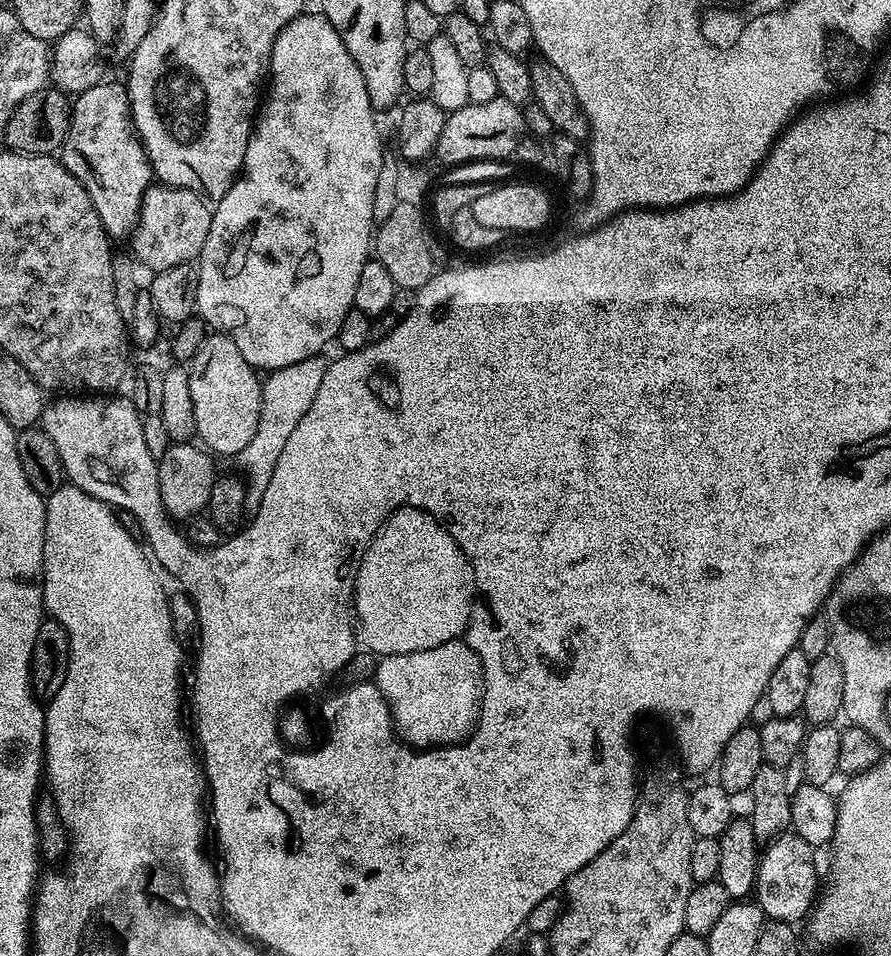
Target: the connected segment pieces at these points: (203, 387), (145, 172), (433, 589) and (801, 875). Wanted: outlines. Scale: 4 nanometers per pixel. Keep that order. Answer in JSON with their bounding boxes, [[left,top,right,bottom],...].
[[187,334,262,457],[58,82,154,237],[353,505,476,657],[755,830,816,925]]

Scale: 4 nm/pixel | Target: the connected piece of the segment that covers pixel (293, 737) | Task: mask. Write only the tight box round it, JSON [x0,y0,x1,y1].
[272,666,377,756]

